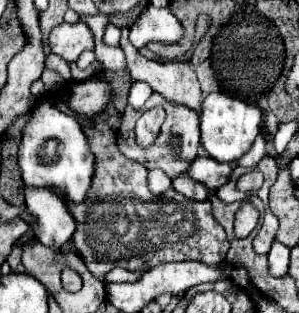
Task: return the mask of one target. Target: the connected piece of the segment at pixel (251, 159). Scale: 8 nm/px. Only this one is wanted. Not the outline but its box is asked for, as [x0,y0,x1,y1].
[237,136,265,168]

